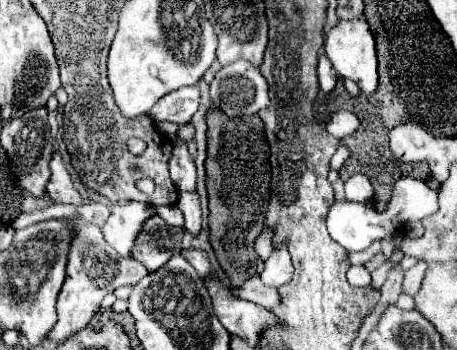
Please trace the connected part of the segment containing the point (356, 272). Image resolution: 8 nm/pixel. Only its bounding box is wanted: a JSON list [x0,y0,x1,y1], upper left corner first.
[347,265,371,283]

